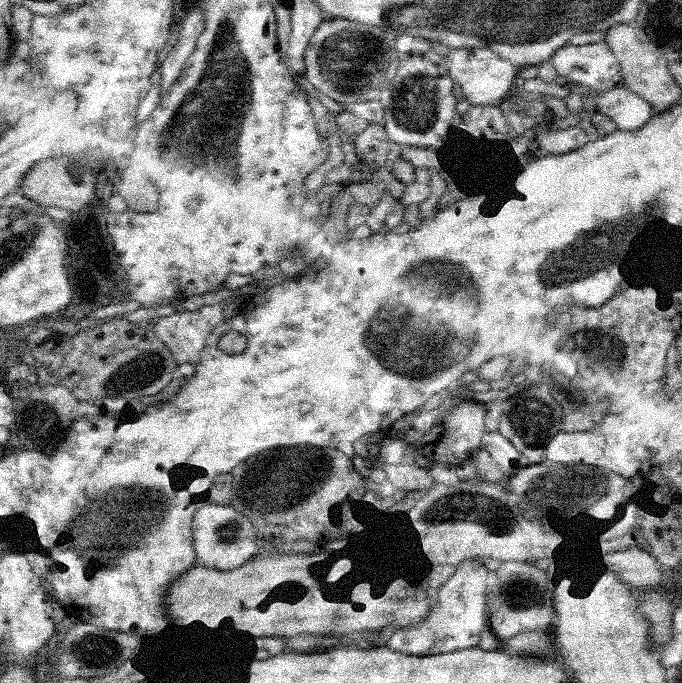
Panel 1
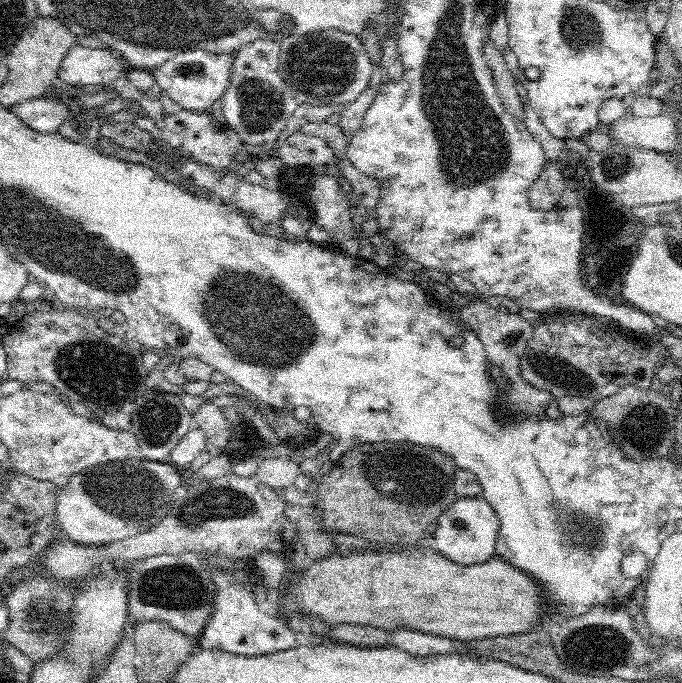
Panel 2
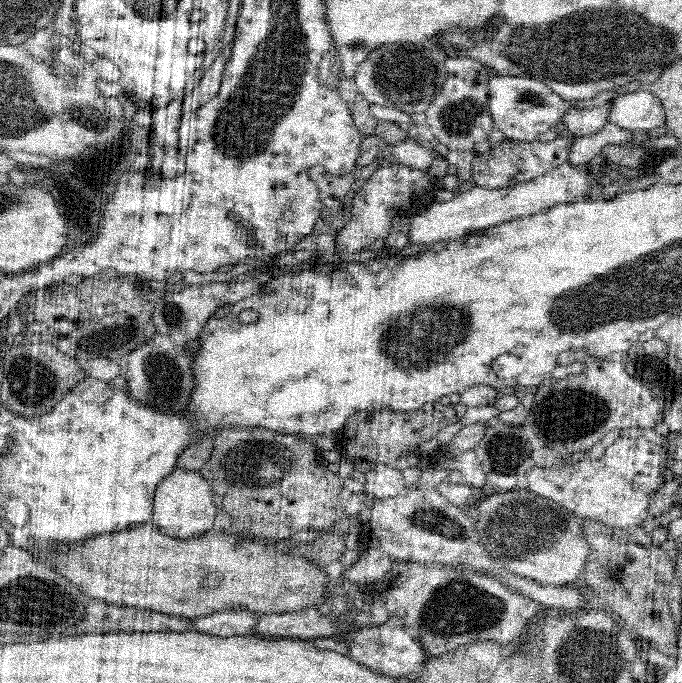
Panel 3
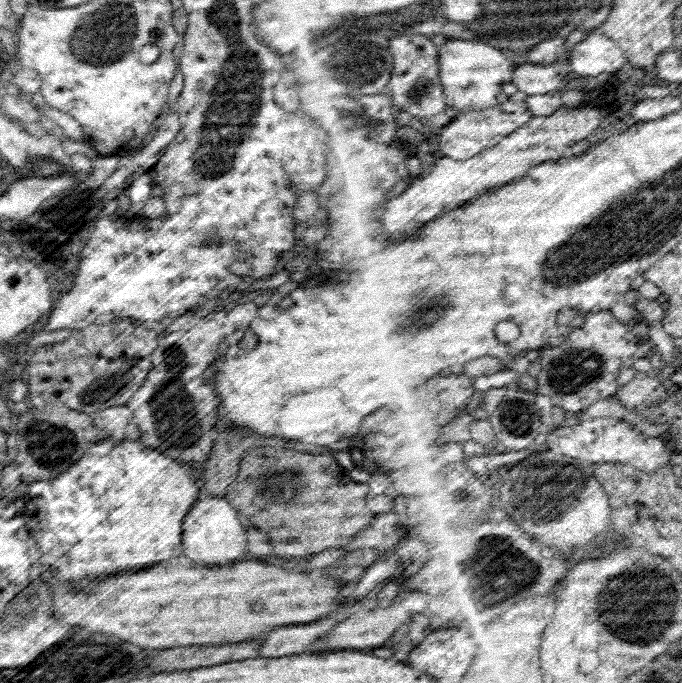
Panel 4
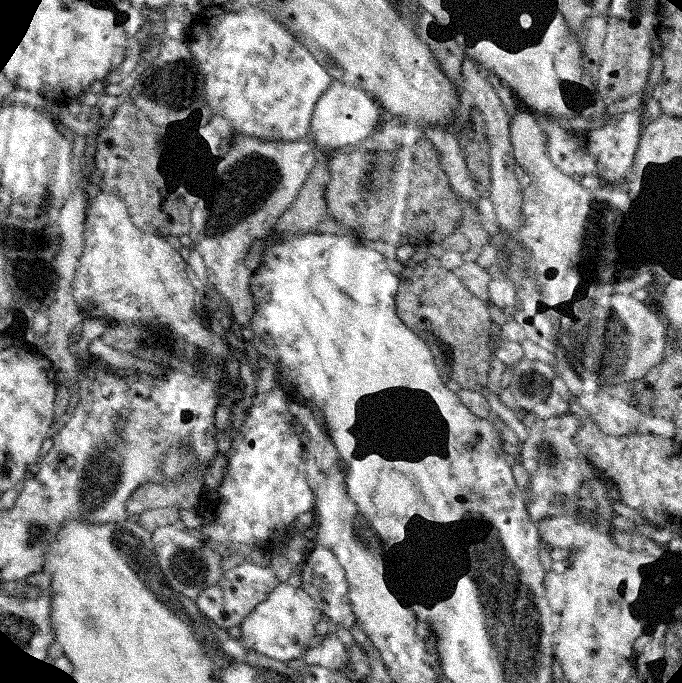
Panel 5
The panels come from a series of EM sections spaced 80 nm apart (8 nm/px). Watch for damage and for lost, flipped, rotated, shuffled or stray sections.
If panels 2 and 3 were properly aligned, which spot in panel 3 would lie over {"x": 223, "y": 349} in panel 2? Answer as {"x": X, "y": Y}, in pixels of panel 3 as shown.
{"x": 455, "y": 368}

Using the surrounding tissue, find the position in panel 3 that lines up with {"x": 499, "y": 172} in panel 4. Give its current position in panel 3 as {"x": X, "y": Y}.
{"x": 526, "y": 209}

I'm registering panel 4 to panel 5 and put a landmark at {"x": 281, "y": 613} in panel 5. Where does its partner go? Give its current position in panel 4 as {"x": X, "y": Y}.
{"x": 458, "y": 83}

